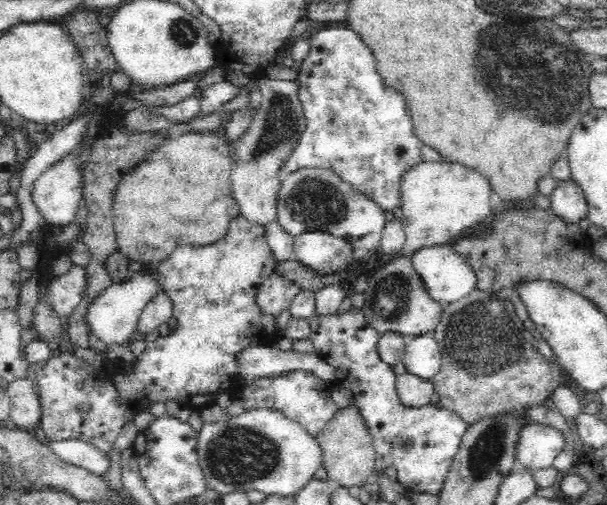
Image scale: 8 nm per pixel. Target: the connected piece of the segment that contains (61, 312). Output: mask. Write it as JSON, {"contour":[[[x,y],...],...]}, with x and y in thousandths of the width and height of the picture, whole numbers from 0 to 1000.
{"contour":[[[120,525],[110,541],[91,549],[81,560],[77,576],[77,598],[94,618],[94,626],[110,628],[133,600],[137,572],[143,560],[143,539],[140,531]]]}

